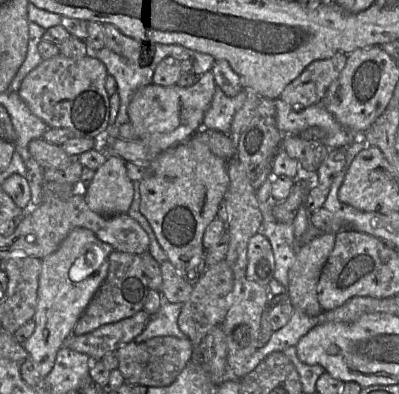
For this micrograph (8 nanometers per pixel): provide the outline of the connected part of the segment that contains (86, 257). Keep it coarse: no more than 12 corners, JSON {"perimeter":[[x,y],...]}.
{"perimeter":[[75,228],[41,260],[35,330],[41,378],[104,281],[111,245]]}

